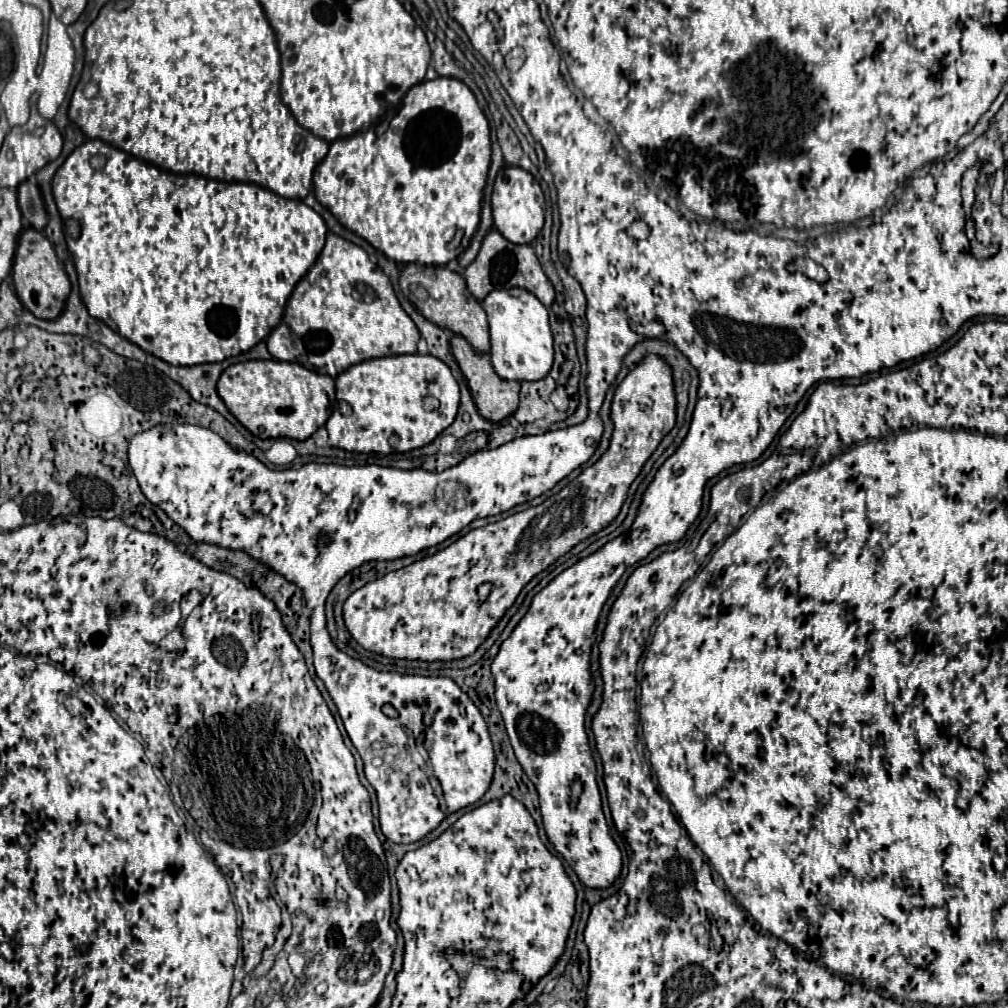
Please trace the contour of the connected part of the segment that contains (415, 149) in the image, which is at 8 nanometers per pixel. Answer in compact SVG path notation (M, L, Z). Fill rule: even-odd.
M439 76L435 80L423 80L415 86L411 86L407 90L407 94L403 96L401 104L395 108L393 116L389 118L389 122L383 122L383 130L379 130L379 122L371 124L367 130L361 130L353 136L347 138L339 138L335 142L329 144L329 152L327 156L319 162L319 166L313 172L313 190L317 200L331 210L331 214L343 224L347 226L351 232L355 232L357 236L365 238L371 246L375 246L377 250L381 250L387 258L405 264L405 262L419 262L419 264L435 264L435 266L445 266L449 260L459 258L459 254L469 246L471 236L475 234L477 226L479 226L479 214L481 214L481 198L483 198L483 188L487 182L487 170L489 170L489 162L491 162L491 140L489 140L489 122L483 114L483 110L479 108L473 92L457 78L445 78Z

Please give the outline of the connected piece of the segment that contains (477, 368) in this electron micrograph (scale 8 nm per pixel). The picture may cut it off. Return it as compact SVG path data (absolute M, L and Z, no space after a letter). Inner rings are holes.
M453 336L451 338L451 350L461 366L461 372L465 374L467 382L469 382L469 390L471 390L471 396L475 400L475 406L479 410L479 414L491 422L499 422L511 414L515 414L517 406L519 406L519 382L513 382L513 380L503 380L495 374L491 362L489 362L489 356L487 354L479 354L471 348L471 344L463 338L463 336Z

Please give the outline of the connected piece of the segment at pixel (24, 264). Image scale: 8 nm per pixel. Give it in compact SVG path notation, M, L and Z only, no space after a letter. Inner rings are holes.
M25 228L21 232L17 250L15 250L11 276L13 276L15 292L17 292L19 300L31 314L35 314L37 318L43 318L43 320L55 320L61 314L65 300L69 296L71 284L63 270L63 264L59 262L51 242L45 238L43 232L35 230L35 228Z

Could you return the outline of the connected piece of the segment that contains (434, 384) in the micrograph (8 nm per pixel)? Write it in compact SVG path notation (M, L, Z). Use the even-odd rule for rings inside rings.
M399 354L357 362L335 378L337 404L325 428L329 432L329 446L349 452L409 452L429 444L439 436L457 416L459 388L451 368L431 354Z

